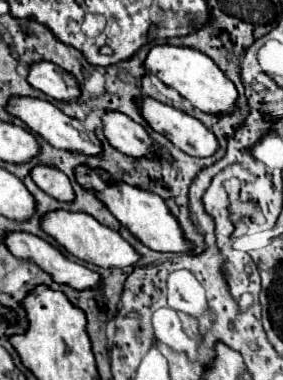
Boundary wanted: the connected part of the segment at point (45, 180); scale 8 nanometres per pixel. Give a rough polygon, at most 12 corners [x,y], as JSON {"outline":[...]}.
{"outline":[[53,166],[33,168],[31,178],[51,198],[73,202],[69,178]]}

